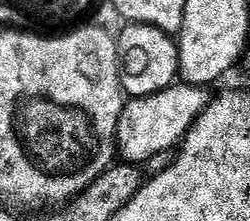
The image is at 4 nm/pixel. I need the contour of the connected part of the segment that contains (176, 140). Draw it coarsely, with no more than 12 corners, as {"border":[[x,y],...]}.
{"border":[[175,83],[131,98],[119,154],[144,162],[181,146],[212,100]]}

